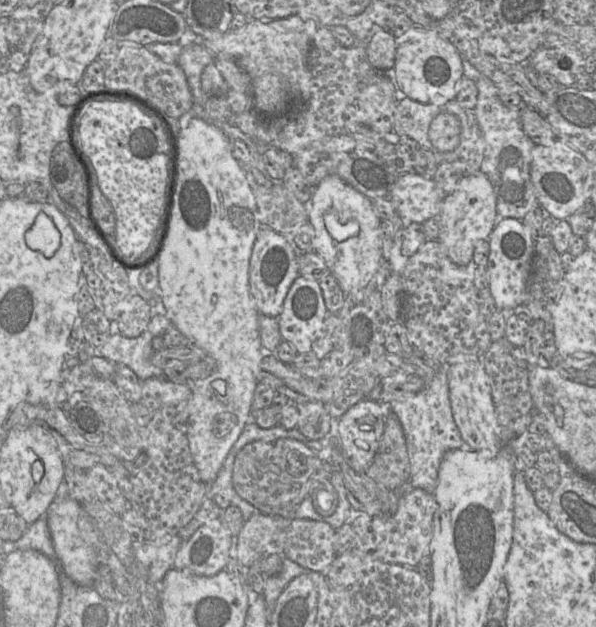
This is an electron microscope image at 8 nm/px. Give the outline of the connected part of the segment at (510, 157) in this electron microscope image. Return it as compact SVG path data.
M481 75L477 81L478 99L472 116L482 132L485 156L480 171L491 182L496 196L496 210L503 218L522 220L536 206L541 206L531 181L530 164L535 144L520 124L520 108L508 108L501 102L497 85Z

